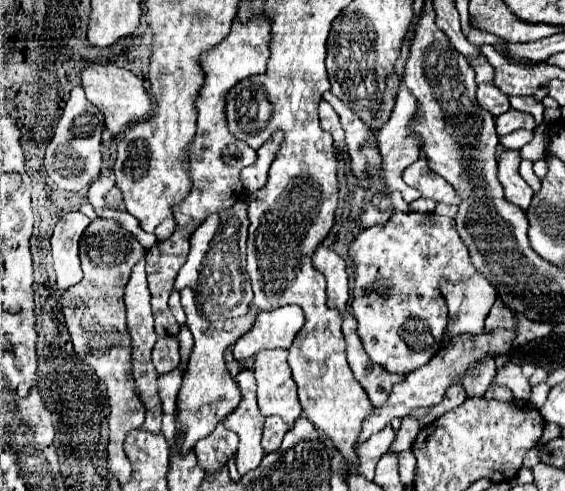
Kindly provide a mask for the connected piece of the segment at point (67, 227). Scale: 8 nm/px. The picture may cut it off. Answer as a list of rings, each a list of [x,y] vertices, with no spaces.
[[[78,211],[64,215],[58,225],[54,227],[52,243],[52,257],[54,257],[54,271],[58,277],[58,289],[66,291],[68,287],[76,285],[82,279],[80,259],[78,259],[78,241],[88,227],[90,219]]]

